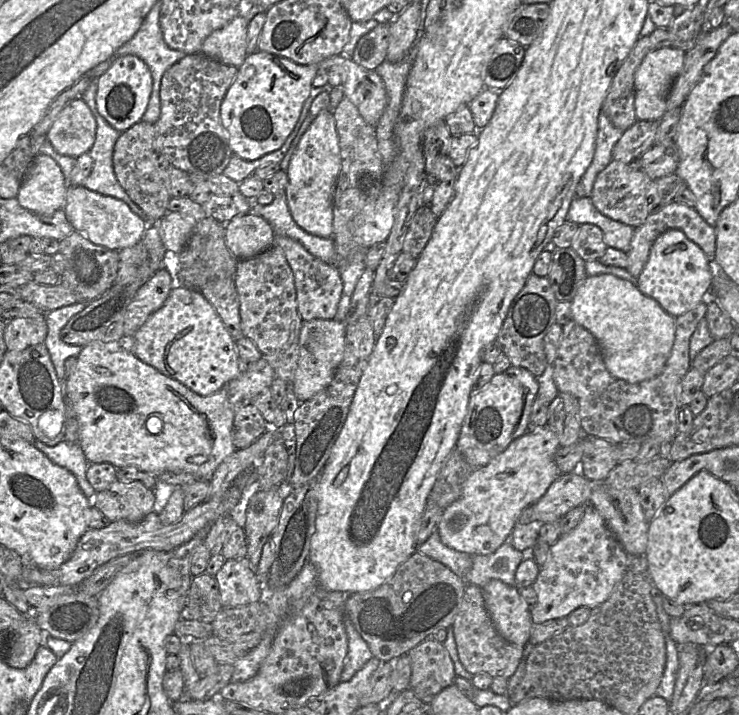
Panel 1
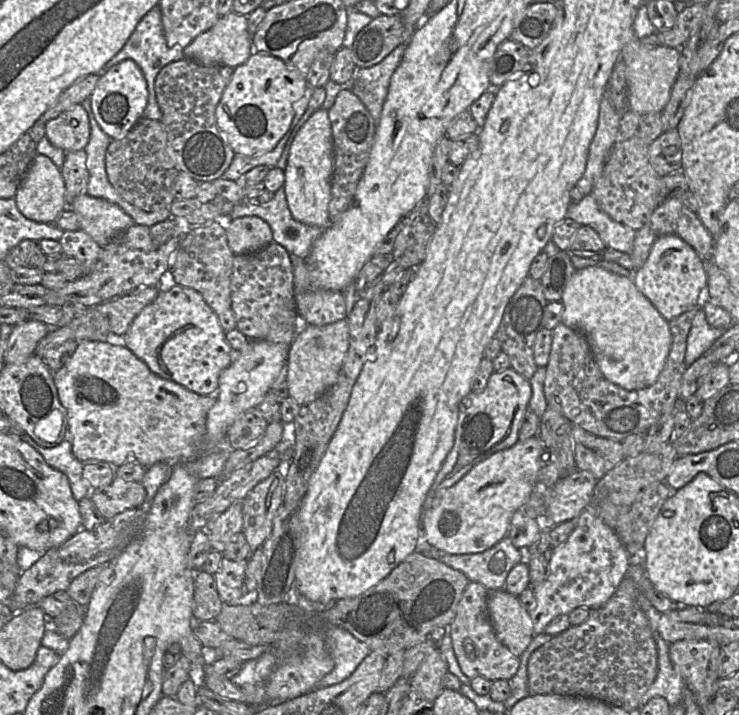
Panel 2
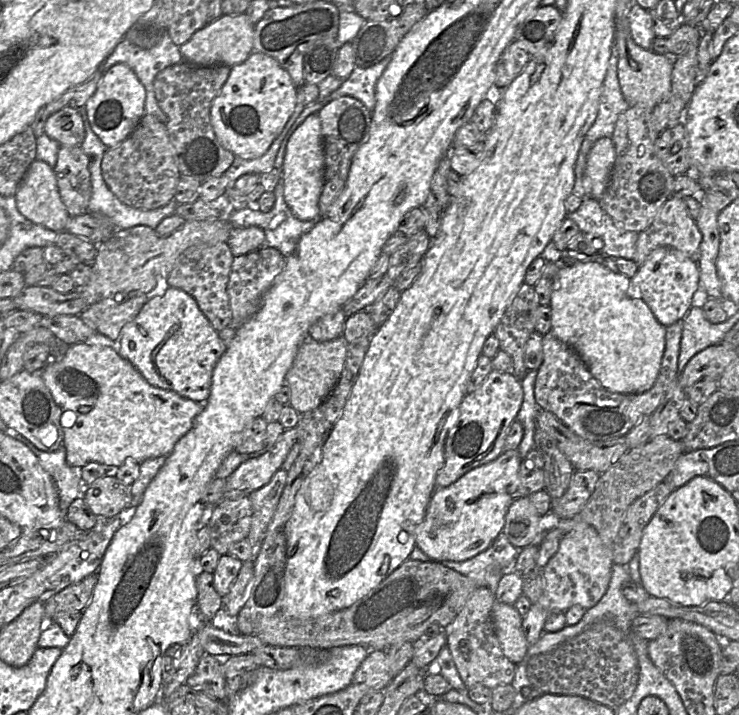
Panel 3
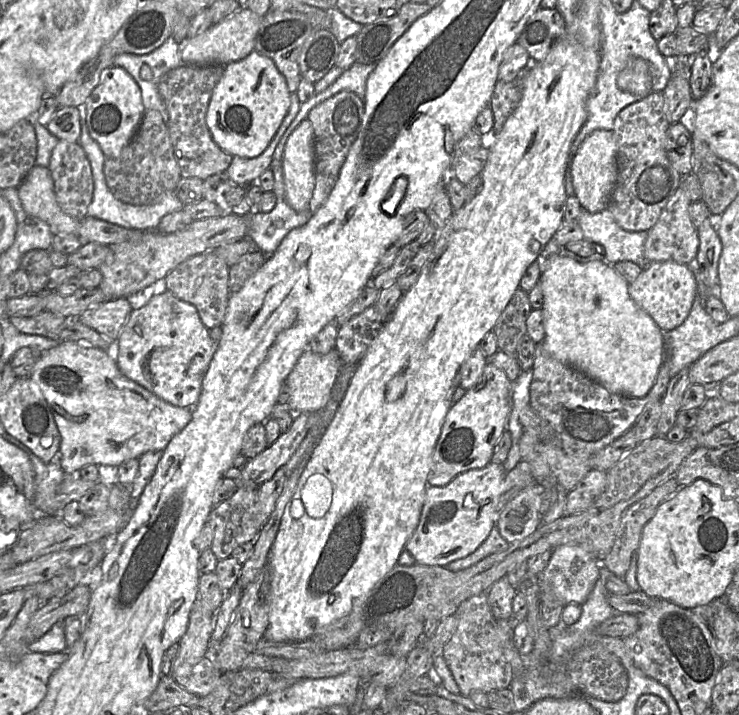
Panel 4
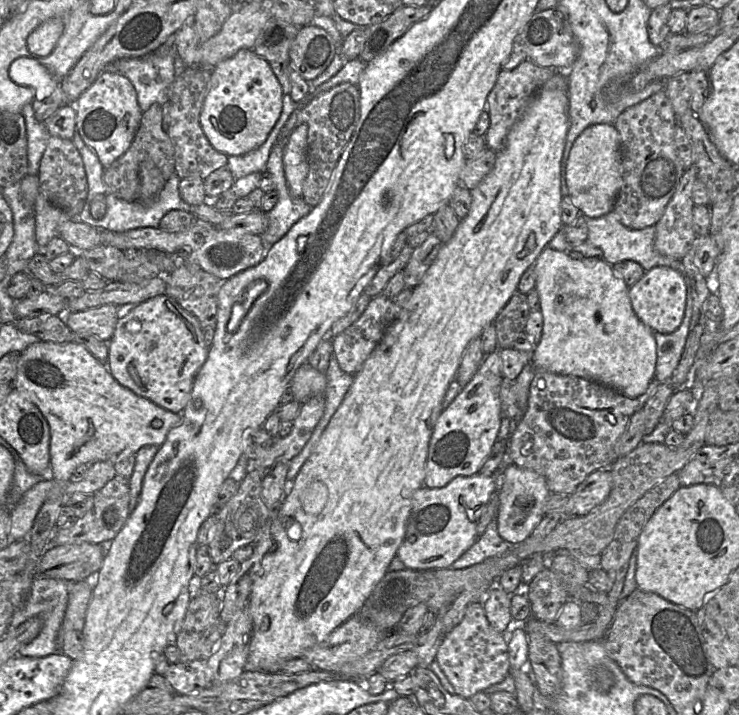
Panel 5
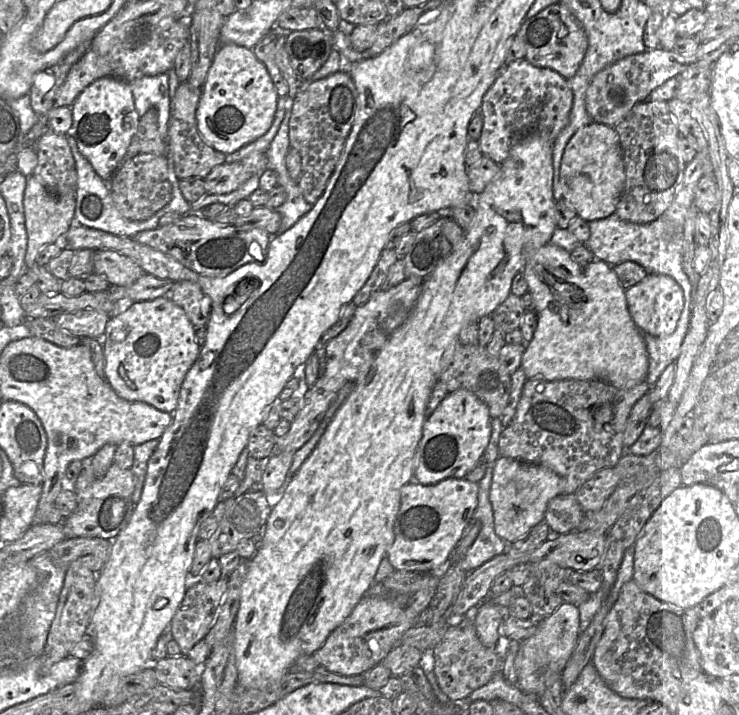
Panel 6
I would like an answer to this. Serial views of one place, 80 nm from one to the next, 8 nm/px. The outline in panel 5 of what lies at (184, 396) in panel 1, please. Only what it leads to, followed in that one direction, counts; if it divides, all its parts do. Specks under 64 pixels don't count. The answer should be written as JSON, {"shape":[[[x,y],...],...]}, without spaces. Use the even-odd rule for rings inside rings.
{"shape":[[[39,341],[20,352],[17,372],[12,383],[24,390],[46,418],[50,429],[50,469],[55,482],[71,481],[76,469],[84,463],[112,460],[122,452],[136,453],[145,445],[161,446],[169,431],[179,425],[181,413],[166,410],[118,383],[106,363],[97,360],[83,345]]]}

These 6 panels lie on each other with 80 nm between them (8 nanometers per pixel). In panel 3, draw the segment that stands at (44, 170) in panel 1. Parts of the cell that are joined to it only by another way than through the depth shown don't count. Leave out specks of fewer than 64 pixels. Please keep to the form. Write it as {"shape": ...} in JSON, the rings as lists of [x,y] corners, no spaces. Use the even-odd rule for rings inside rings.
{"shape":[[[35,159],[14,196],[24,217],[50,230],[65,231],[70,215],[61,199],[55,172],[49,164]]]}

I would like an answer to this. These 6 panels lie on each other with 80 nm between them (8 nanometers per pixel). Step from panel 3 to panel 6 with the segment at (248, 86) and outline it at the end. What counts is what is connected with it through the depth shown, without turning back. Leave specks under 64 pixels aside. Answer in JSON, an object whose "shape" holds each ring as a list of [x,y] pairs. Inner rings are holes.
{"shape":[[[234,43],[221,44],[213,58],[202,87],[196,111],[197,126],[208,145],[224,154],[231,154],[263,136],[275,118],[279,95],[266,66],[256,57],[253,49]]]}

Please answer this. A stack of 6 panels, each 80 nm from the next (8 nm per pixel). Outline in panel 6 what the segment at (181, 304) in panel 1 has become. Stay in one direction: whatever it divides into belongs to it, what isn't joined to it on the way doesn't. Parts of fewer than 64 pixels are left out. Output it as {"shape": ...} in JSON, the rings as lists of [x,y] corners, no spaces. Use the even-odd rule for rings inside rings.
{"shape":[[[170,296],[134,302],[124,312],[111,316],[103,353],[106,377],[116,394],[173,413],[185,376],[200,354],[195,331],[185,311]]]}

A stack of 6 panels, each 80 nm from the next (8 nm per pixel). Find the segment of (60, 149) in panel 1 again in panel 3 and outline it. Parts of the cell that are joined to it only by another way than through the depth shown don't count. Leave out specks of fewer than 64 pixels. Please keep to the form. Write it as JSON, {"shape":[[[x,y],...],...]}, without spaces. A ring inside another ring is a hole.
{"shape":[[[64,107],[50,115],[44,133],[61,146],[81,146],[85,138],[85,127],[77,108]]]}

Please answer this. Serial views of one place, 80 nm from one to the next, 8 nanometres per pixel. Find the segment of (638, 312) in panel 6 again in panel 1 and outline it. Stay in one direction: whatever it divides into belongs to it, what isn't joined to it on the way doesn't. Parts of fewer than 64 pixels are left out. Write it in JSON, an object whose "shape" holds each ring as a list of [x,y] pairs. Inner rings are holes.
{"shape":[[[680,229],[660,234],[651,246],[648,260],[636,278],[638,289],[653,298],[674,318],[686,313],[711,297],[714,266],[703,250]]]}

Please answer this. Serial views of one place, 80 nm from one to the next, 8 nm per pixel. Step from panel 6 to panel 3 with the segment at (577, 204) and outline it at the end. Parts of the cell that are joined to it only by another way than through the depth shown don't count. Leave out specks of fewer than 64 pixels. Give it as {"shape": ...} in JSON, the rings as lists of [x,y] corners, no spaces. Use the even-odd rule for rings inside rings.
{"shape":[[[612,138],[598,139],[591,147],[586,160],[583,175],[585,197],[599,200],[604,194],[612,168],[616,159],[616,151]]]}

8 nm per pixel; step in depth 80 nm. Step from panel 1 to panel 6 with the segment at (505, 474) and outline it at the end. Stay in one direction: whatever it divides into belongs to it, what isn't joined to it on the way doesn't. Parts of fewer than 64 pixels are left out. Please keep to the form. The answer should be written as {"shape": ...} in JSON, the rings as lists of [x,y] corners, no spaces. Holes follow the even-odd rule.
{"shape":[[[448,478],[434,485],[411,481],[402,486],[395,538],[386,555],[395,571],[430,572],[445,563],[473,517],[478,490],[478,483],[465,478]]]}

